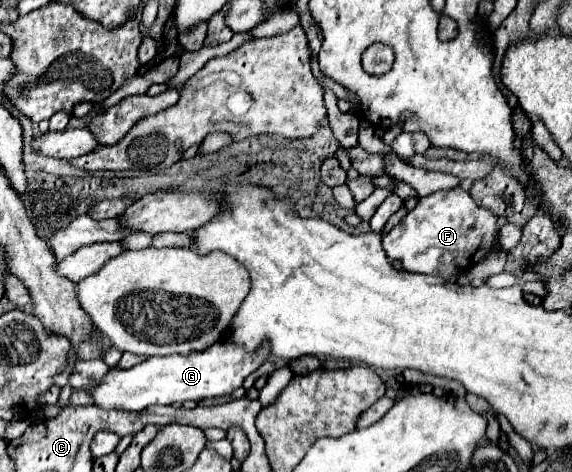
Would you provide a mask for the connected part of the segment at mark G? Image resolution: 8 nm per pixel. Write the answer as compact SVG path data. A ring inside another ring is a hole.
M221 340L205 352L195 352L189 356L147 358L129 370L109 370L109 374L89 392L95 398L95 404L101 408L123 408L133 412L143 410L151 404L181 404L185 400L201 402L231 394L267 358L269 340L265 340L255 352L247 352L233 340Z

